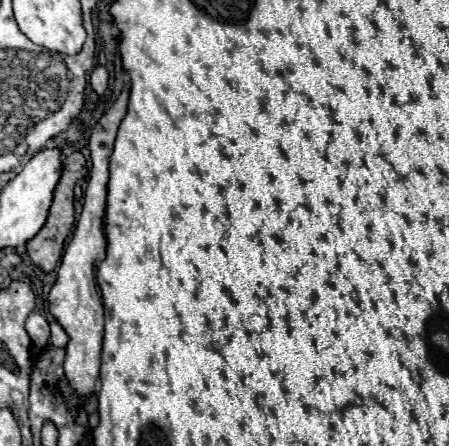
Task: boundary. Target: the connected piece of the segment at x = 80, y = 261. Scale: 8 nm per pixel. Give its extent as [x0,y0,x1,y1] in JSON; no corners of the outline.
[48,86,128,398]

